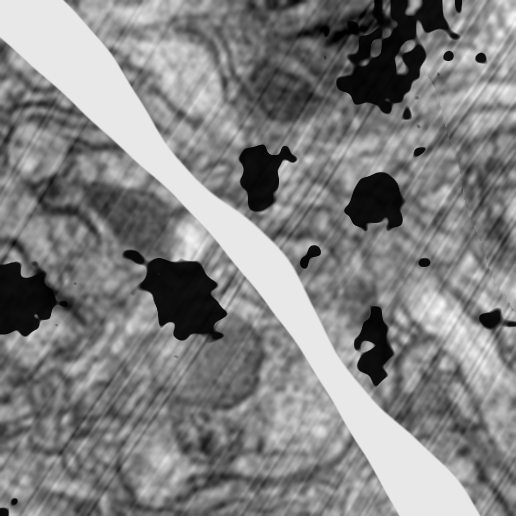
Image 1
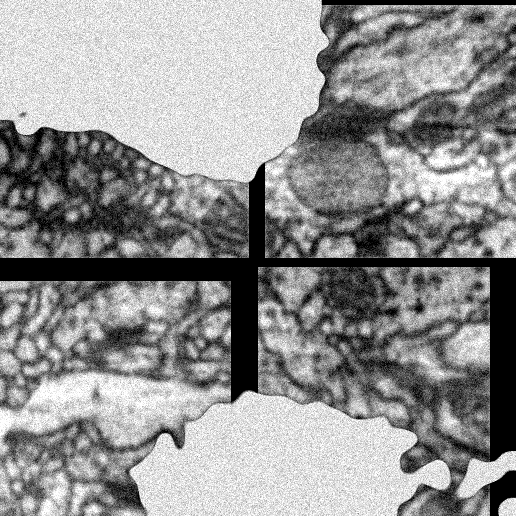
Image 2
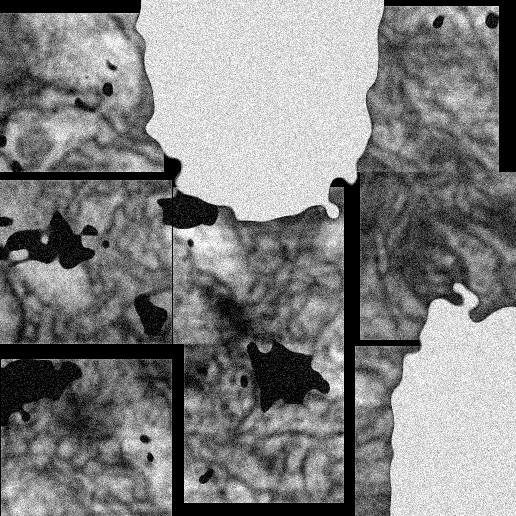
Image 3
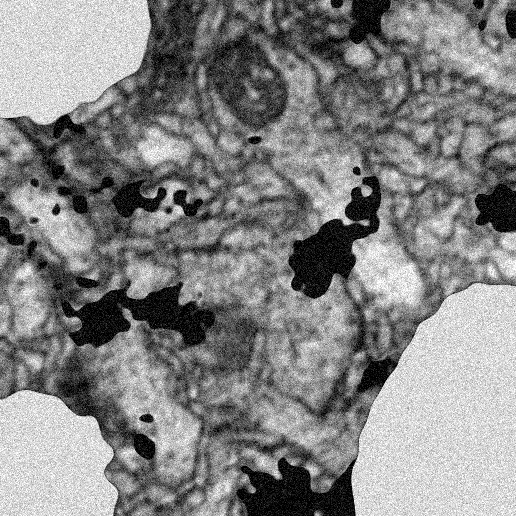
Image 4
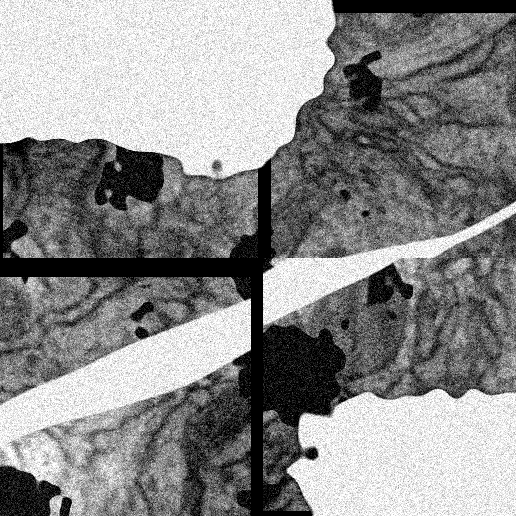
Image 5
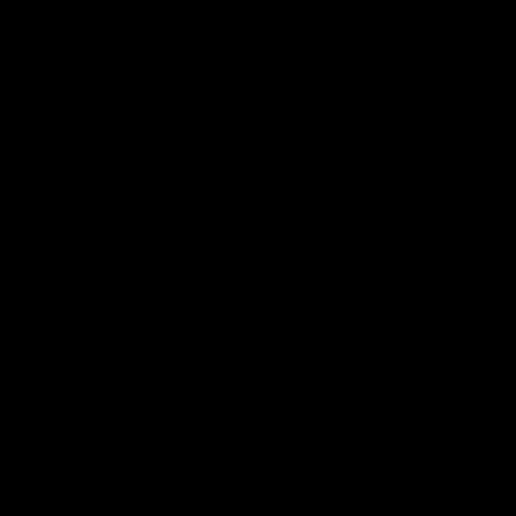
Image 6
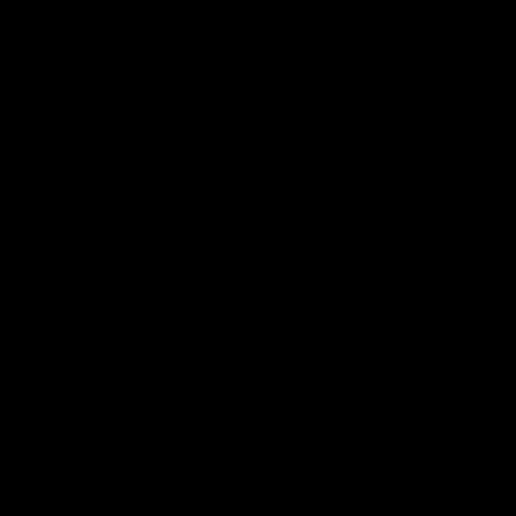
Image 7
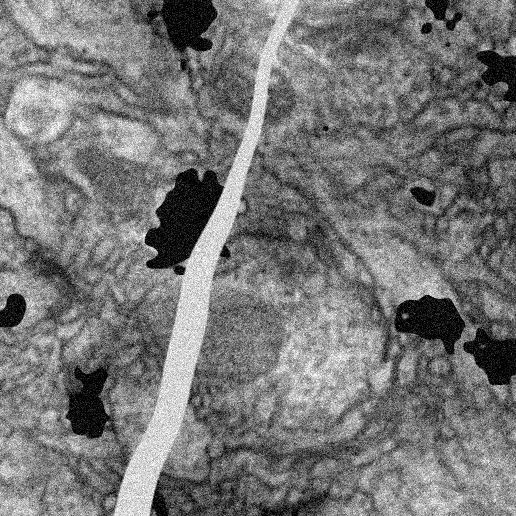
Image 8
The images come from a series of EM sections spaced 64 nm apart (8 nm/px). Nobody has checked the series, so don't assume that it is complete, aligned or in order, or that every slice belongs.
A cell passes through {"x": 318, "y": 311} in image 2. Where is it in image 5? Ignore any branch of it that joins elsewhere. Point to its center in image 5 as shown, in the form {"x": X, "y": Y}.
{"x": 177, "y": 311}

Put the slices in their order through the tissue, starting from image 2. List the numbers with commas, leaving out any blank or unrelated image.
2, 5, 1, 8, 3, 4

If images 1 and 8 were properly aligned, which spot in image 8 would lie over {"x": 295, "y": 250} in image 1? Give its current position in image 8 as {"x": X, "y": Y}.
{"x": 279, "y": 251}

